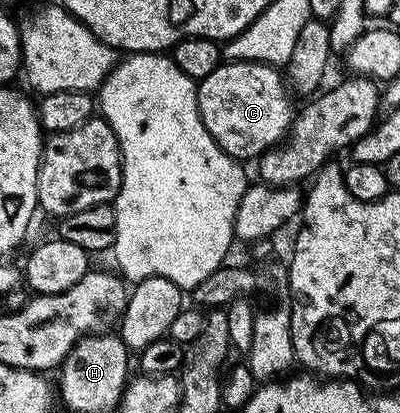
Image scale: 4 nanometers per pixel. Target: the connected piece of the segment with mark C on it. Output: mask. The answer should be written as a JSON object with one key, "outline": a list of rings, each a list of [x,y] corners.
{"outline":[[[224,61],[198,83],[199,115],[213,140],[236,160],[258,159],[286,139],[293,121],[285,78],[276,67],[263,62]]]}

